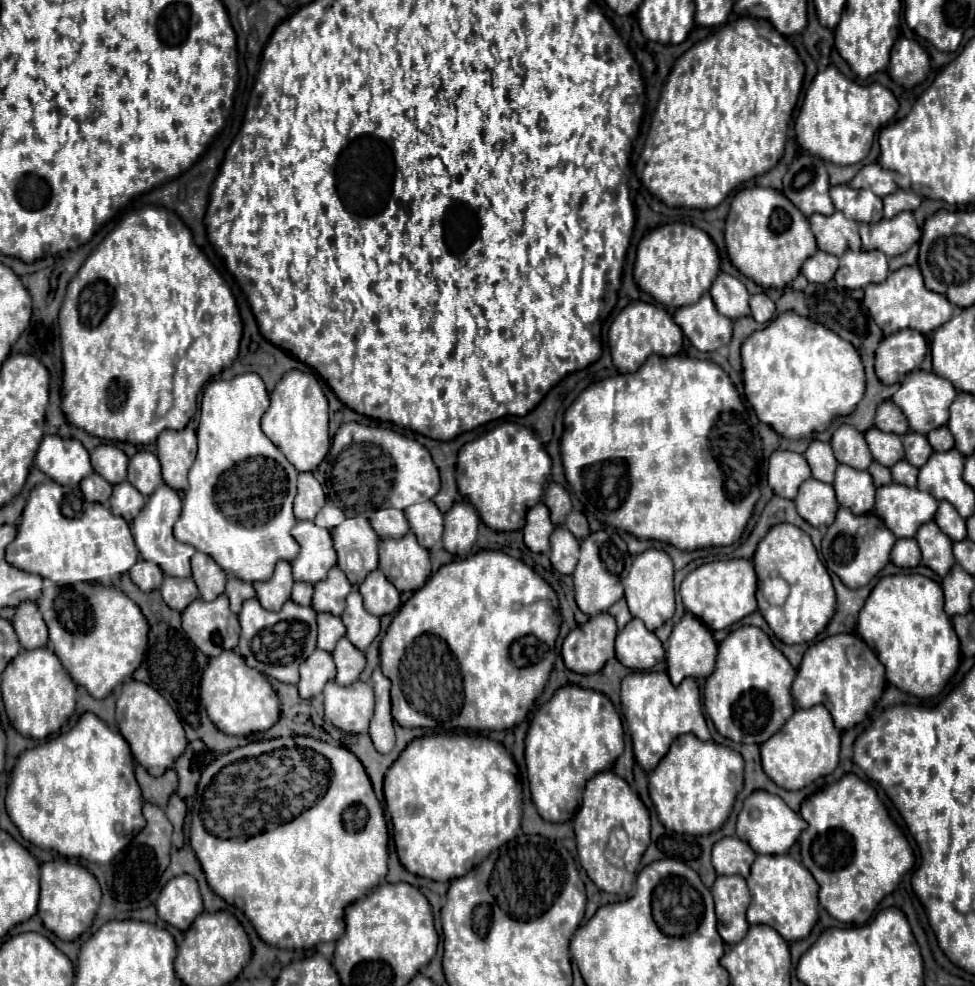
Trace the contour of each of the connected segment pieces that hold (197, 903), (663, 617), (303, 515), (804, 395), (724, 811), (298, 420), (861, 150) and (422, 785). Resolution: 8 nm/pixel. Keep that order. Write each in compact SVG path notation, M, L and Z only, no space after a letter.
M192 875L172 877L156 899L158 917L180 931L186 931L192 921L204 911L198 883Z
M646 549L634 557L632 569L624 579L624 597L628 601L630 613L640 617L650 631L662 627L674 615L674 565L666 551Z
M300 473L298 477L298 495L294 499L294 515L296 519L314 519L322 509L326 497L322 485L316 481L312 473Z
M782 313L742 345L742 377L758 419L786 439L824 431L838 415L850 415L864 395L864 367L852 343L798 313Z
M680 735L674 739L670 751L662 757L658 767L648 775L648 791L650 799L658 811L660 821L666 829L688 835L708 835L710 831L718 831L728 819L734 799L742 789L744 779L744 759L740 753L728 749L726 745L718 745L714 741L700 741L694 735Z
M292 369L270 393L270 407L262 417L262 431L298 471L314 471L330 449L328 401L312 373Z
M828 65L814 77L804 95L804 103L794 125L796 139L804 151L818 155L820 159L836 165L854 165L868 155L876 131L880 131L896 115L896 111L898 101L890 89L880 83L862 87L842 75L836 65Z
M426 735L426 737L410 741L384 777L384 797L386 797L386 809L392 815L394 843L396 843L400 863L410 873L432 879L432 881L450 881L454 877L462 877L464 873L468 873L472 867L476 867L480 861L484 861L494 849L508 843L510 839L514 839L516 831L520 829L520 819L522 819L522 791L520 791L520 783L518 783L518 767L502 743L492 741L484 735Z

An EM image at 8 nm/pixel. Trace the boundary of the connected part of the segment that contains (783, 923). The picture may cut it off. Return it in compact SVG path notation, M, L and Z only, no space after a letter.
M758 855L752 863L748 887L752 901L748 907L748 923L772 925L788 943L804 939L818 921L818 883L792 855Z

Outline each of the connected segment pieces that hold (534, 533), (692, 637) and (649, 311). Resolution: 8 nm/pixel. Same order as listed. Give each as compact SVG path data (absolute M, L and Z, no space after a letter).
M544 503L534 505L528 511L526 527L524 527L524 543L536 551L536 553L550 553L550 533L554 525L548 513L548 507Z
M686 613L672 629L666 649L668 677L678 685L684 677L708 677L716 663L716 641L712 631L692 613Z
M632 301L628 303L620 315L612 321L608 331L608 345L612 353L612 361L620 373L634 373L648 355L676 355L682 349L684 335L680 333L680 327L672 321L668 311L658 305L650 305L644 301Z

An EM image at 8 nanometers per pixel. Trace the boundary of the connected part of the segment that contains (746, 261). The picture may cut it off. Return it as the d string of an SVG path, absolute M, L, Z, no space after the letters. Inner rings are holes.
M752 185L738 191L730 205L724 233L734 267L762 287L784 289L800 273L804 259L816 253L816 241L808 219L782 193L770 187ZM776 209L784 209L790 215L790 227L784 233L776 233L770 227L770 217Z

